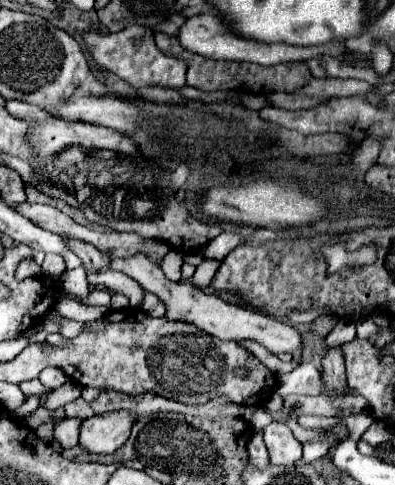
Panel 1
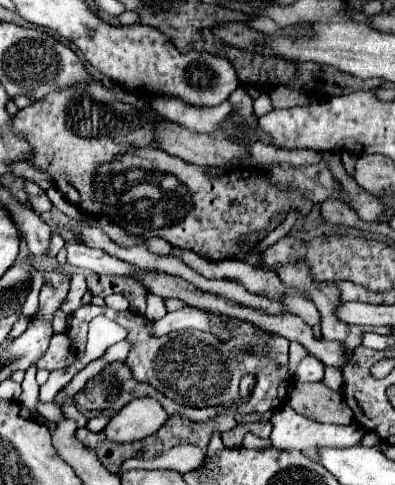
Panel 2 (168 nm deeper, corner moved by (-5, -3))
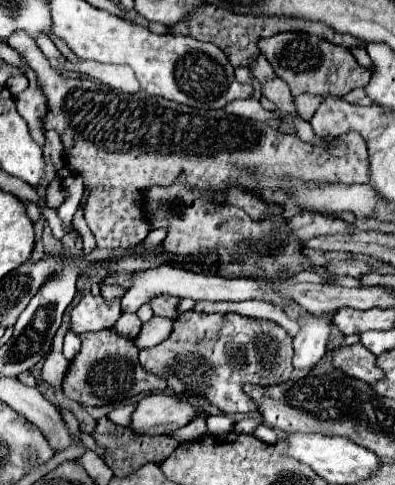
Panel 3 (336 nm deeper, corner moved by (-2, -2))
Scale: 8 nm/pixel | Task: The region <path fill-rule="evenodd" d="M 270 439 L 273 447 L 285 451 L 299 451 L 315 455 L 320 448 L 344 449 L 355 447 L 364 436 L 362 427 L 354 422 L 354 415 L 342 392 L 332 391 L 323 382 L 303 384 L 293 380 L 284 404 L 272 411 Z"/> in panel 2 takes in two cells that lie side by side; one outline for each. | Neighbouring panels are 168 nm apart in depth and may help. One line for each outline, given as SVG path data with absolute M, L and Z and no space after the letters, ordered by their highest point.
M293 380L284 404L298 415L318 423L350 425L354 415L342 392L332 391L323 382L303 384Z
M283 404L272 412L269 419L272 423L270 439L273 447L280 450L299 451L313 456L317 454L320 448L344 449L355 447L361 443L361 438L365 432L356 422L350 425L318 423L312 419L298 415L296 410L286 404Z

